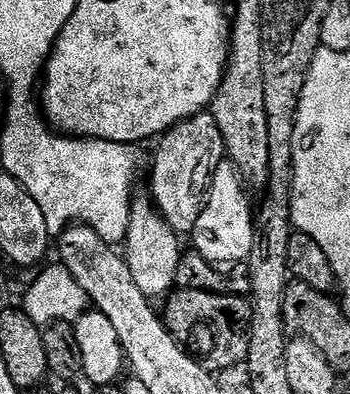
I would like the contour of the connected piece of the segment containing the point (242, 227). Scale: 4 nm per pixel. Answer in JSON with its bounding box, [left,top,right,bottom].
[190,160,256,264]

